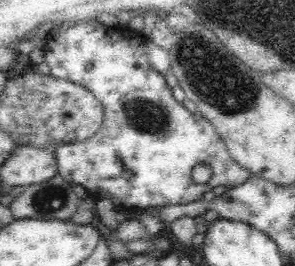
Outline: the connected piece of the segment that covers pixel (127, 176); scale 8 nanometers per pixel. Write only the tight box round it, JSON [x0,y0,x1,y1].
[42,19,251,210]

